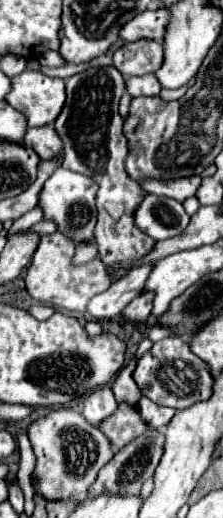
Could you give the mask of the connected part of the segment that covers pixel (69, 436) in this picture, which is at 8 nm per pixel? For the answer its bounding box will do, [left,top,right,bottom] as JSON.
[28,409,114,501]

